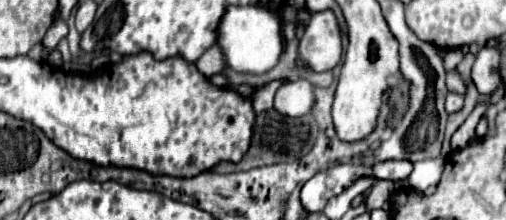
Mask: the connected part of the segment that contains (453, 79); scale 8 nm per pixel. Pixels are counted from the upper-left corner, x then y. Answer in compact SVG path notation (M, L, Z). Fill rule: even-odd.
M456 71L446 73L446 87L448 87L448 91L454 91L454 93L466 93L464 79Z

